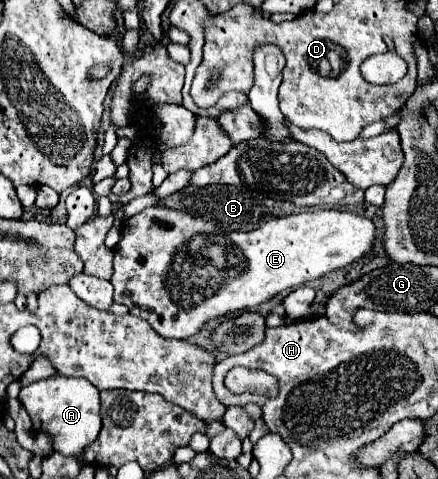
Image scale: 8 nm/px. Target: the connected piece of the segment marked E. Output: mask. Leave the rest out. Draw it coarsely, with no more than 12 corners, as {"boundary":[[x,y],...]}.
{"boundary":[[154,205],[124,221],[114,301],[166,339],[362,259],[346,209],[250,233]]}

